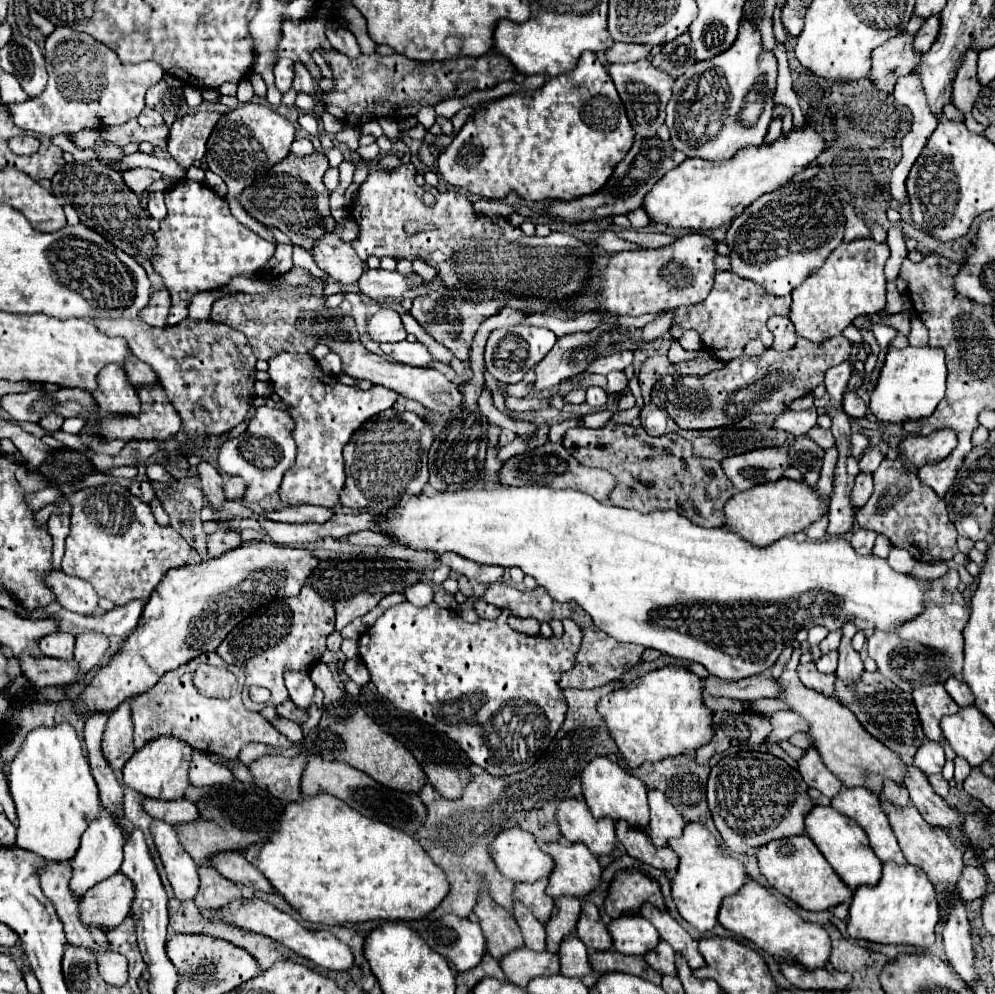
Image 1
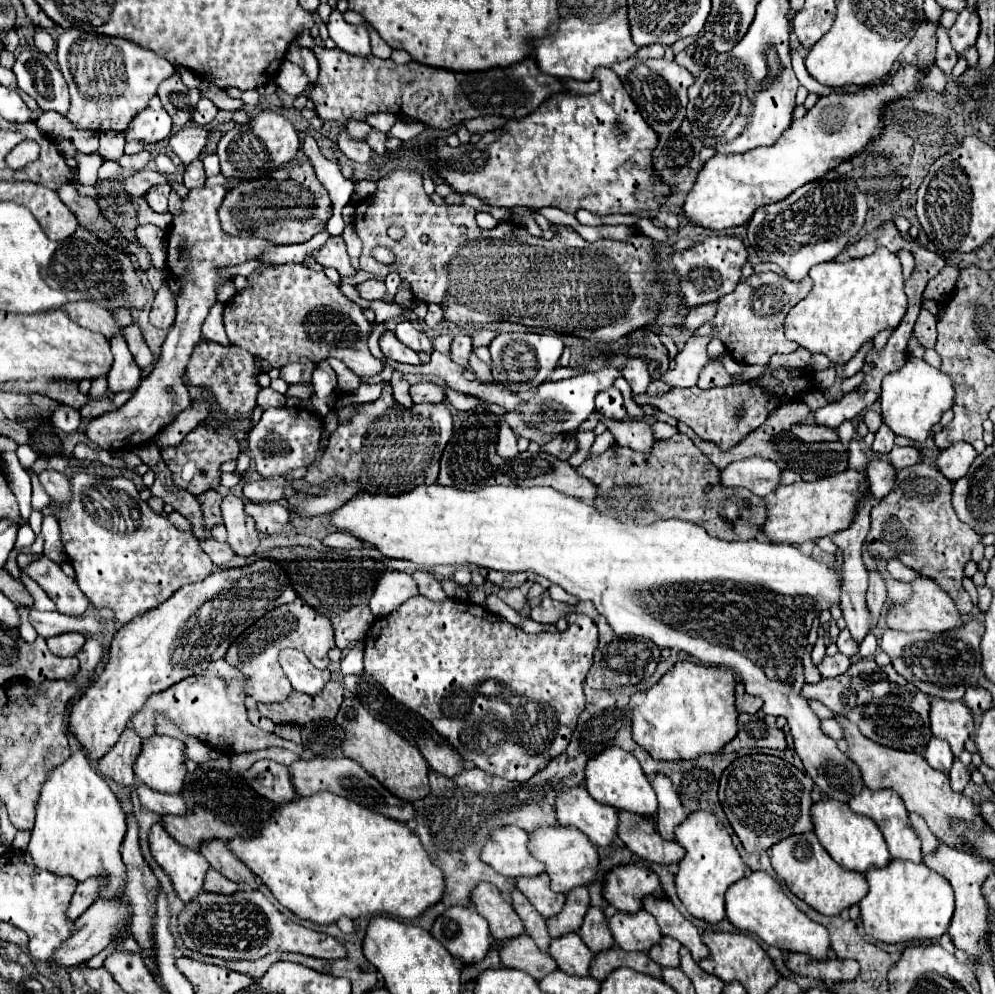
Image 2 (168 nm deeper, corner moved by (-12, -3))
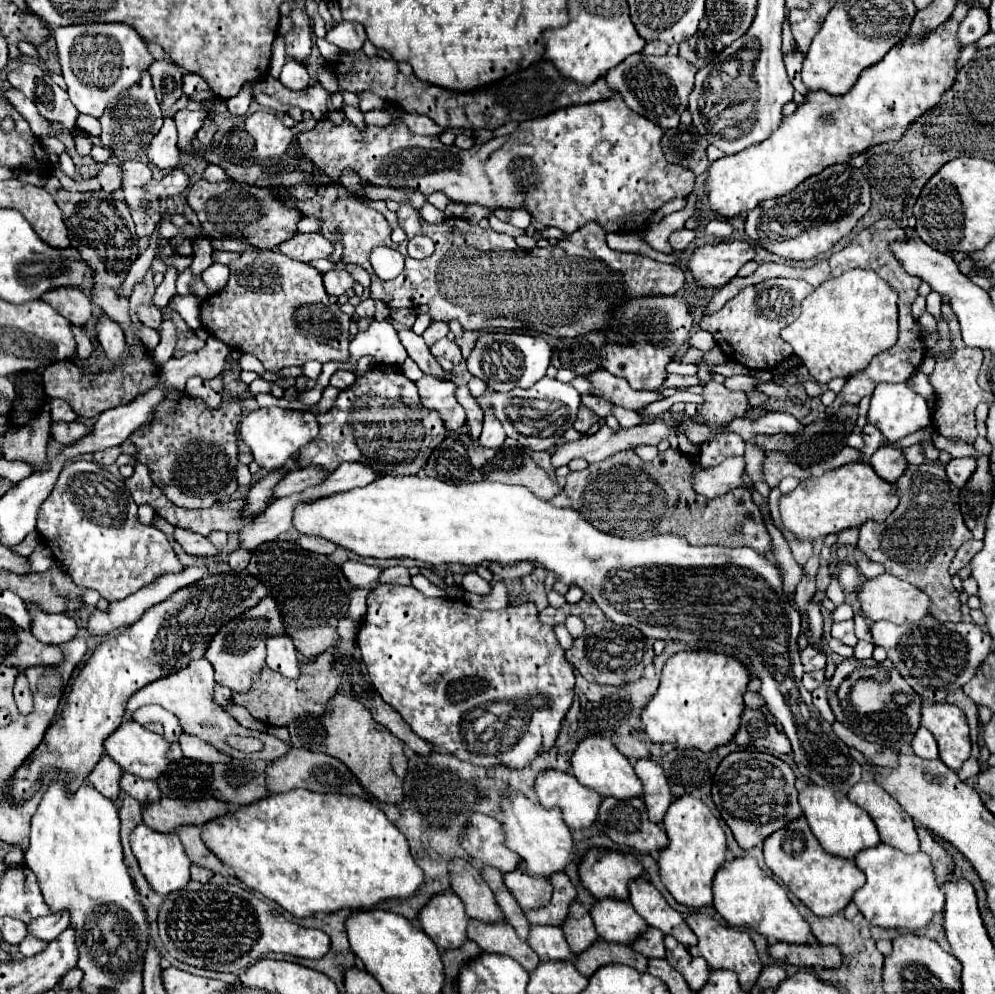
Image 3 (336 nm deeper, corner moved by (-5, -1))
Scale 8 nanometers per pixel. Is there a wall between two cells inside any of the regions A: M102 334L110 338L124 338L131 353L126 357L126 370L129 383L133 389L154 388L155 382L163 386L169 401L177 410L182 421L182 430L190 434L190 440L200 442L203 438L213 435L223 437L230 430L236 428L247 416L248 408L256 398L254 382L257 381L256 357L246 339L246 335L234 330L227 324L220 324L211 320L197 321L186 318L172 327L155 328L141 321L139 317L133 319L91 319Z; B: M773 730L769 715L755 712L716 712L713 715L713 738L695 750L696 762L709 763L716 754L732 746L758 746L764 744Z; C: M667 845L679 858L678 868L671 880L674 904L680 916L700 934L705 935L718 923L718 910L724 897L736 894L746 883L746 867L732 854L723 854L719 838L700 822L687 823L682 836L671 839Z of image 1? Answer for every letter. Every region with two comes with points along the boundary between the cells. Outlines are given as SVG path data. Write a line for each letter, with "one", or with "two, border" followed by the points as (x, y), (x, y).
A: two, border (131, 353), (141, 361), (144, 361), (155, 373), (158, 380)
B: one
C: one

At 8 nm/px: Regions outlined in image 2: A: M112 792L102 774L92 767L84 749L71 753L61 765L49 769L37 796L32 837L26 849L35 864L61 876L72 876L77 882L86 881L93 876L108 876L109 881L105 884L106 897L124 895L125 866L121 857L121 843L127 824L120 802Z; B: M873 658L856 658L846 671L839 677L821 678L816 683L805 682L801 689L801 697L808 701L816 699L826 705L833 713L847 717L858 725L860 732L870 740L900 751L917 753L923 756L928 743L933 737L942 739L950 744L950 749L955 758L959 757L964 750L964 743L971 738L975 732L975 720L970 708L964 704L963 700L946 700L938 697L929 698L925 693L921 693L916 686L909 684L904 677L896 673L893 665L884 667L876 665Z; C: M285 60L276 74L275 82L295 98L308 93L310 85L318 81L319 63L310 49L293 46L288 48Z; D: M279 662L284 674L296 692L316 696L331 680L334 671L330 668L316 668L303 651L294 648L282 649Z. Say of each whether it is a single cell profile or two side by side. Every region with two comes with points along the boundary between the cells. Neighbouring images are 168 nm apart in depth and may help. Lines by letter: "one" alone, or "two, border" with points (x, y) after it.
A: one
B: two, border (930, 699), (928, 717), (930, 730), (934, 736)
C: two, border (286, 60), (294, 62), (307, 76), (310, 84)
D: one

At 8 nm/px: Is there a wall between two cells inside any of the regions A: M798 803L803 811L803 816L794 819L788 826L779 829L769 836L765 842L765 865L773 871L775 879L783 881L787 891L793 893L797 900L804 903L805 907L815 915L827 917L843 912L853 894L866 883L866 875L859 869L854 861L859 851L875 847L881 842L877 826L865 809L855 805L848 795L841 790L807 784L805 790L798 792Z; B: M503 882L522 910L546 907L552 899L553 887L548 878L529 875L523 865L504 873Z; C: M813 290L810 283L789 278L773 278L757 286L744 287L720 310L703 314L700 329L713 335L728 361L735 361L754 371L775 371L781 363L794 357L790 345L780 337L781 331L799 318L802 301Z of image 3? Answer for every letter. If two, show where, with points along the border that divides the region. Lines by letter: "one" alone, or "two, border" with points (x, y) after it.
A: two, border (803, 815), (810, 831), (825, 851), (833, 855), (853, 859)
B: one
C: one

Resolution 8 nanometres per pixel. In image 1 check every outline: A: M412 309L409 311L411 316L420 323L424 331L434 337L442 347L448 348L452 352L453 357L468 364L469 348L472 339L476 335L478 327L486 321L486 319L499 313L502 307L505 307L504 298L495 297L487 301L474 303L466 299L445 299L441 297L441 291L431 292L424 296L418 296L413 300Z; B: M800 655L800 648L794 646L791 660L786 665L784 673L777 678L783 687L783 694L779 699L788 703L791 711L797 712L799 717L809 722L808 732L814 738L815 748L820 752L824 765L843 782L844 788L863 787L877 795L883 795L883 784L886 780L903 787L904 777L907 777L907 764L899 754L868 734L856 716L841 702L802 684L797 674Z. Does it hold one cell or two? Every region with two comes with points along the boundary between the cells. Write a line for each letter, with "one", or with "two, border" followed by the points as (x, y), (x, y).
A: one
B: one

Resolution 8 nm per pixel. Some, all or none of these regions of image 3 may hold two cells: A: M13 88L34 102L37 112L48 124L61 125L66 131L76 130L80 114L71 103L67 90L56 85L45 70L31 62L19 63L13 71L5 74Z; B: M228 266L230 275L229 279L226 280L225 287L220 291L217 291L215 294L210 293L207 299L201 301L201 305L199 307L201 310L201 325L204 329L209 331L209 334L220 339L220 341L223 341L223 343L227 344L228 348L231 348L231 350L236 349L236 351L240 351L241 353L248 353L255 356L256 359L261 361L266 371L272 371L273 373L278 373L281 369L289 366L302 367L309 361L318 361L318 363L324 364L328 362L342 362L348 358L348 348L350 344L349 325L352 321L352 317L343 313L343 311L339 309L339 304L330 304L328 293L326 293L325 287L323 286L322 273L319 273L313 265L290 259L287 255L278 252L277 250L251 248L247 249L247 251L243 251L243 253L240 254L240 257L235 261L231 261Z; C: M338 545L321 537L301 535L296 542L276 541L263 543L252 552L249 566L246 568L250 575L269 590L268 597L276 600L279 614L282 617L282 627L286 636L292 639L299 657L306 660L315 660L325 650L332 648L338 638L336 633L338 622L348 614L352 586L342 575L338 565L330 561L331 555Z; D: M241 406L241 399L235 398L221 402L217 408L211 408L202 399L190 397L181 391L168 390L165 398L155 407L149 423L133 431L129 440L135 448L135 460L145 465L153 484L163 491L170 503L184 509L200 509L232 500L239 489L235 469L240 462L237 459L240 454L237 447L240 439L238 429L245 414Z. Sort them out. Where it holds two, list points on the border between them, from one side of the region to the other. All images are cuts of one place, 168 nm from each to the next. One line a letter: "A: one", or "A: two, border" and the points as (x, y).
A: one
B: one
C: two, border (296, 542), (302, 549), (327, 556)
D: one

